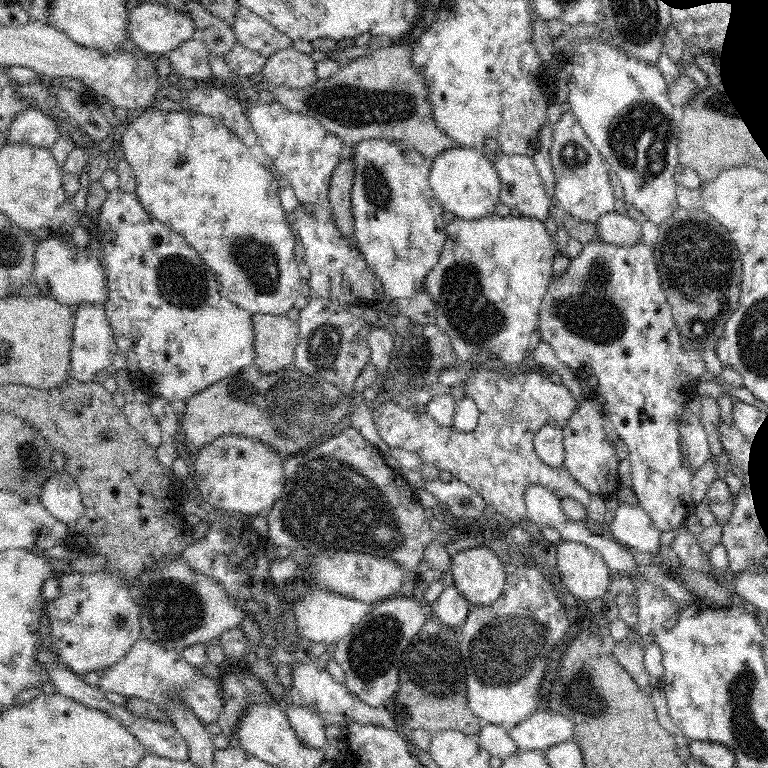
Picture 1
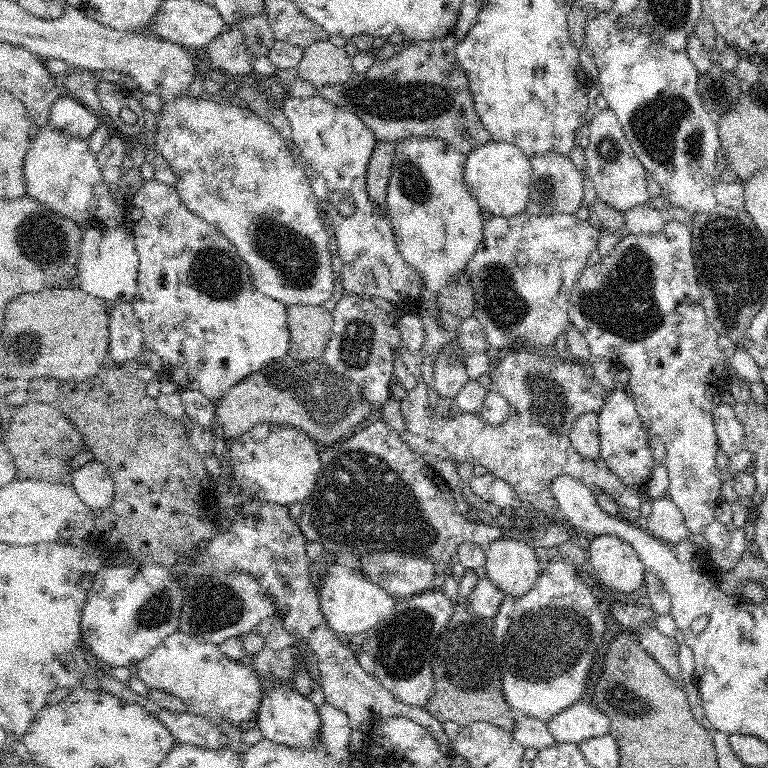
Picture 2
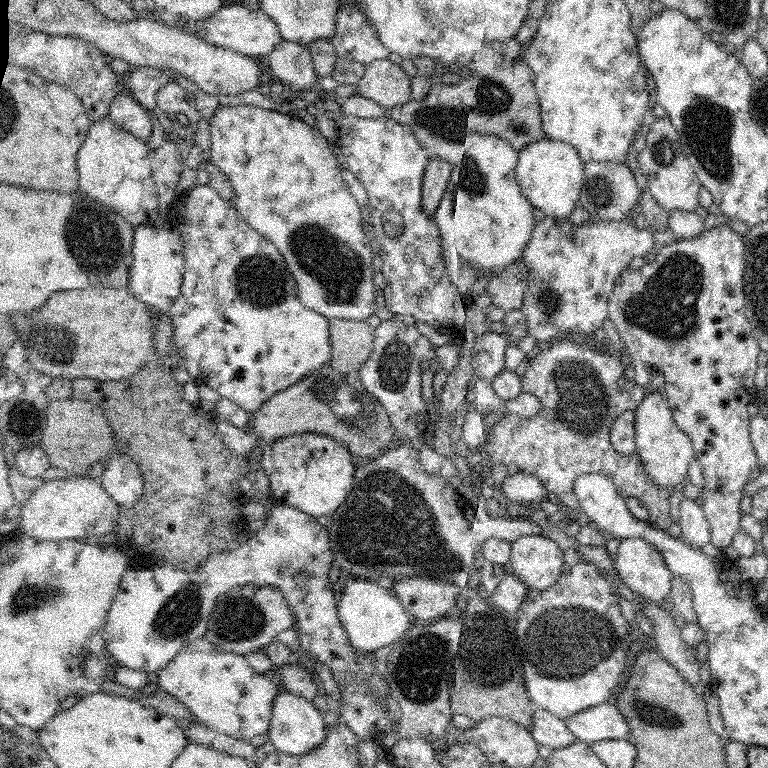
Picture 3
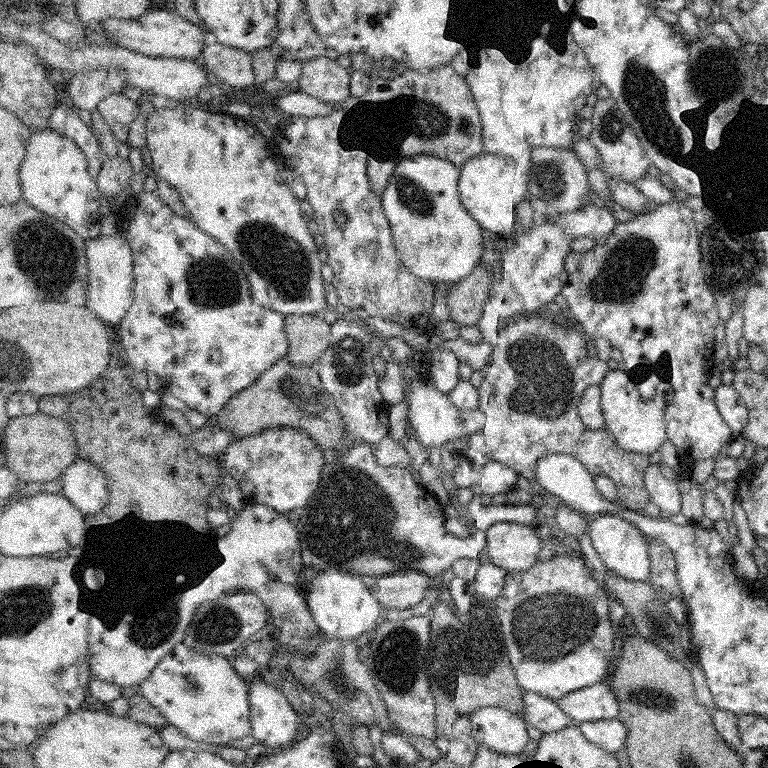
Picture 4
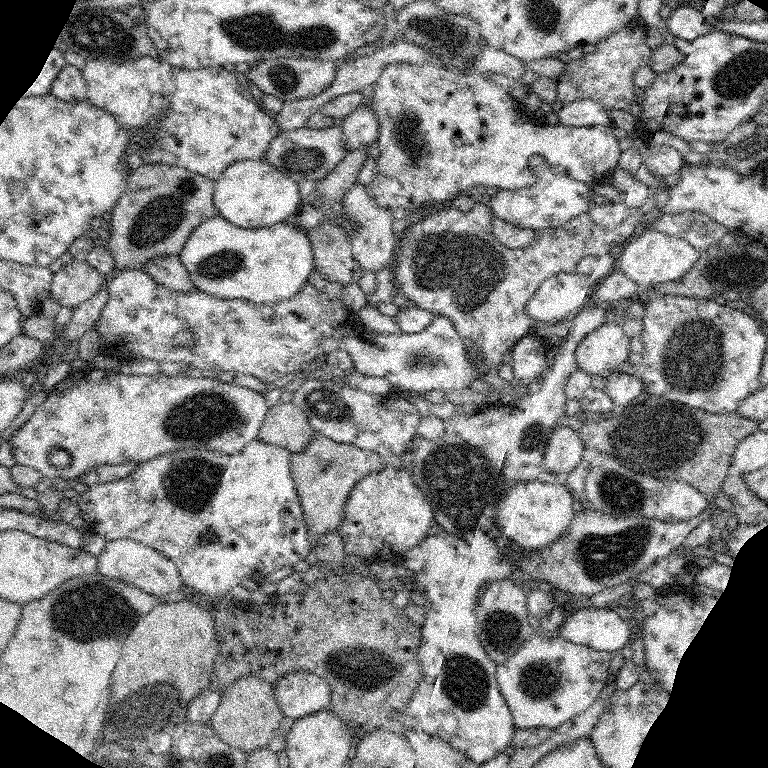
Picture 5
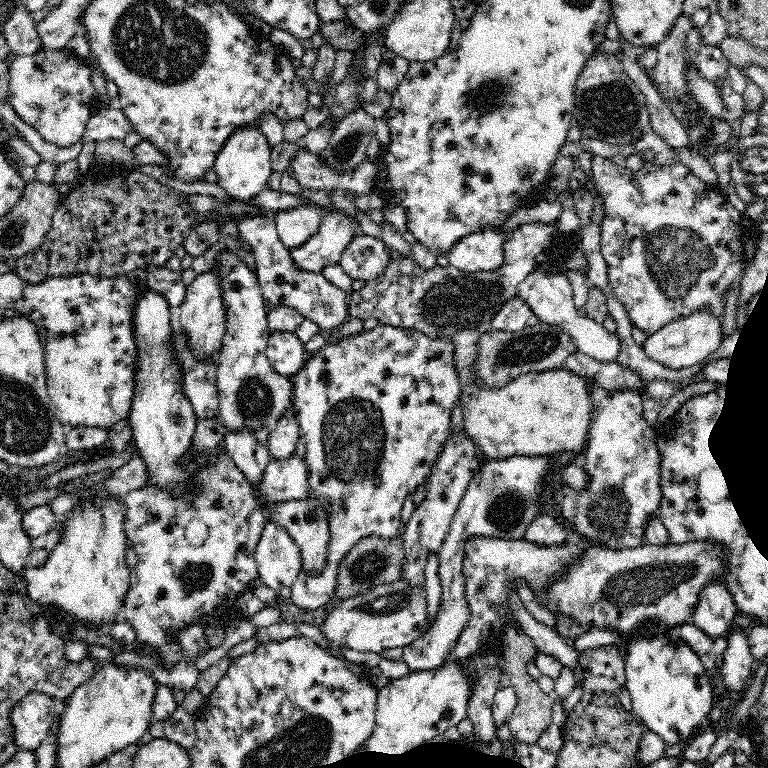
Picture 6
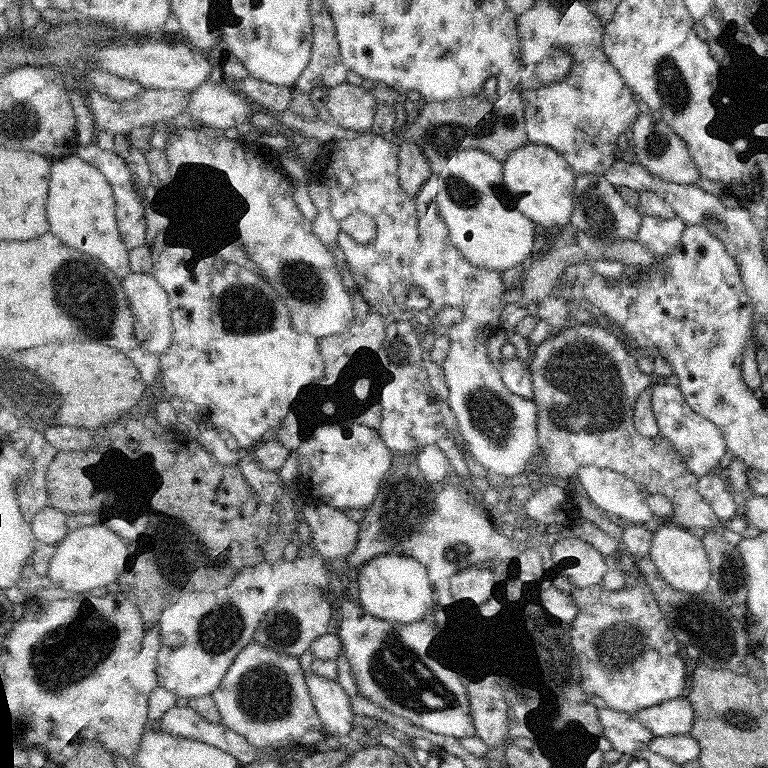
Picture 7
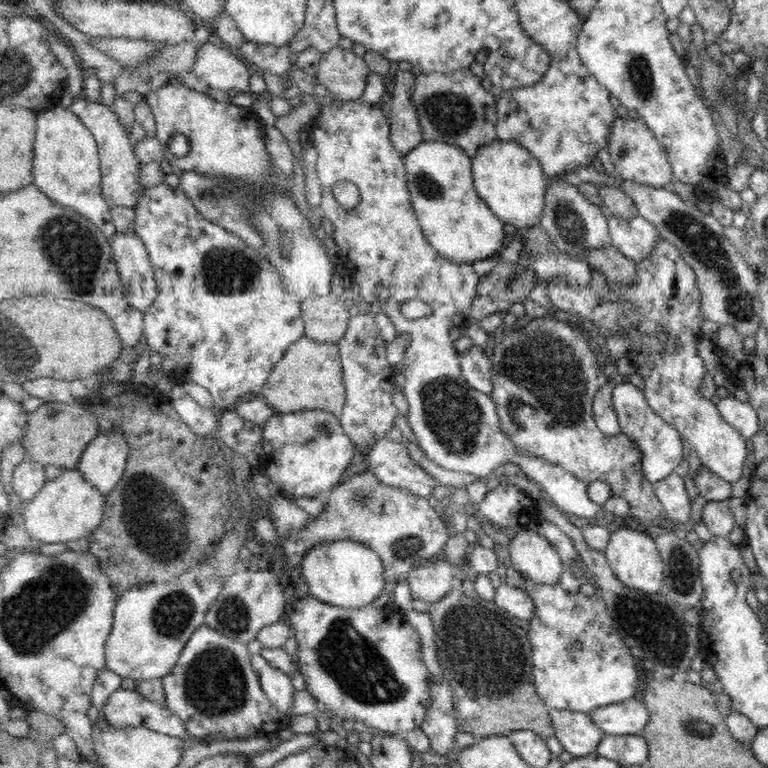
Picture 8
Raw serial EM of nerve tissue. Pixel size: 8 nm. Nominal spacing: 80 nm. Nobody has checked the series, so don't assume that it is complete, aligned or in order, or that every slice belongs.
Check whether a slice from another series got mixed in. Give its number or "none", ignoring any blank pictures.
6

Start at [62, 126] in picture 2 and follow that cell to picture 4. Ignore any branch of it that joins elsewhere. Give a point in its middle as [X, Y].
[65, 121]

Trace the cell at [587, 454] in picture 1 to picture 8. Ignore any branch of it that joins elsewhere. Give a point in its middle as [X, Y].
[662, 446]

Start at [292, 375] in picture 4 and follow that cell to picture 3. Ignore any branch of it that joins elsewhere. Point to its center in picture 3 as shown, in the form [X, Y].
[327, 403]

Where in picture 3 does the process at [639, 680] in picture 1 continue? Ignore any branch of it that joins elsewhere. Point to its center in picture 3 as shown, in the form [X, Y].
[669, 641]

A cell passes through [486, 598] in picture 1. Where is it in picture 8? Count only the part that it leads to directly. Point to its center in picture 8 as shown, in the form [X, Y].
[536, 557]

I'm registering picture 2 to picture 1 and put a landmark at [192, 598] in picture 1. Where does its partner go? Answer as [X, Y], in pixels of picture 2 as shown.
[226, 591]

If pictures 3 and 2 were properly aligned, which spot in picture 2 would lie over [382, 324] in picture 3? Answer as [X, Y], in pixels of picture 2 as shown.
[339, 305]

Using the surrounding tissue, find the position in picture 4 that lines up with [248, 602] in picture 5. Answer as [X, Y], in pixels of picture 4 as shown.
[136, 388]

